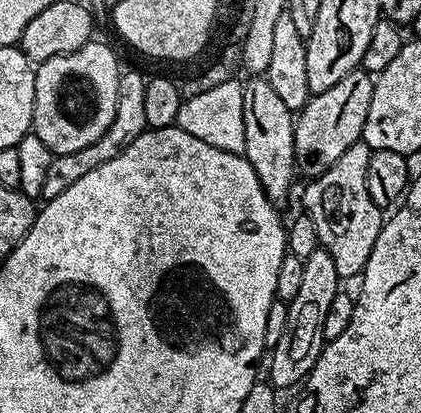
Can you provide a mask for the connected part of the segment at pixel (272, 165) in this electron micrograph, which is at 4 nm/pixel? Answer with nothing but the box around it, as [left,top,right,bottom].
[243,78,297,202]

